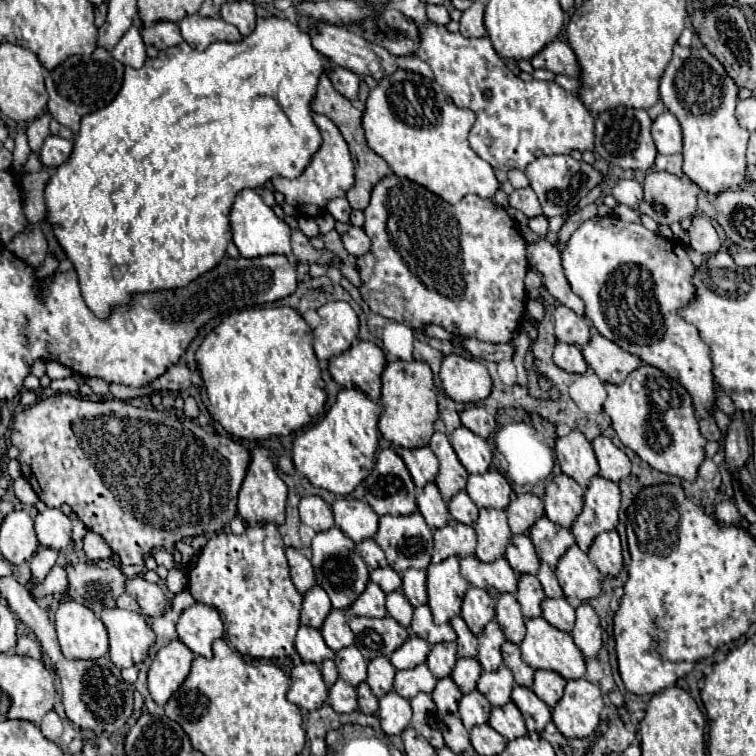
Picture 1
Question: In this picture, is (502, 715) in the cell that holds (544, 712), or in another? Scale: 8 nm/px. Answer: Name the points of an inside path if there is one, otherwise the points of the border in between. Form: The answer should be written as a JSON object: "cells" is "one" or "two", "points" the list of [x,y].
{"cells":"two","points":[[511,701],[521,711],[528,731]]}

